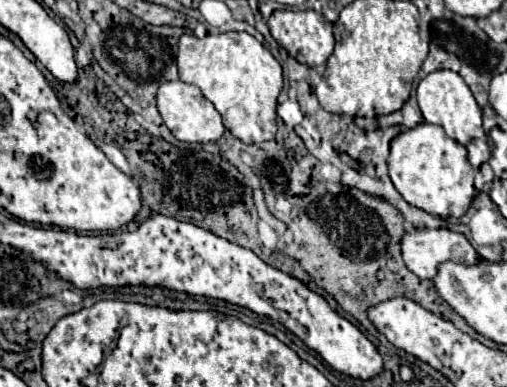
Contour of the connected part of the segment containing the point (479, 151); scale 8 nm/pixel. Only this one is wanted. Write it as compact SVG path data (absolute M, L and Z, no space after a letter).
M473 139L467 145L467 151L469 151L469 163L473 165L475 171L481 167L481 163L489 161L489 157L491 157L491 149L489 149L487 141L483 141L483 139Z

